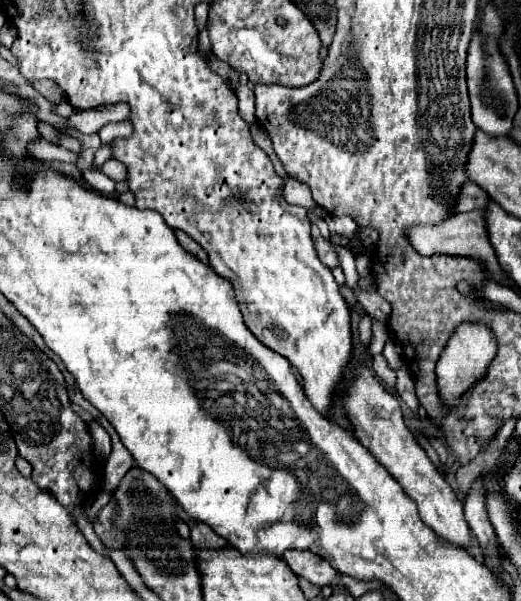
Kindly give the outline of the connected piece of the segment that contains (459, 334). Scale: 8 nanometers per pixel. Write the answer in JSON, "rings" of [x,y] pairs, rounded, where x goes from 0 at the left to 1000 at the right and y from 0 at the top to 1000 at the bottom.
{"rings":[[[885,537],[862,561],[862,567],[839,601],[839,611],[835,611],[839,647],[843,647],[843,661],[846,661],[850,674],[869,677],[873,667],[881,667],[916,634],[923,634],[931,627],[939,604],[950,597],[950,587],[954,587],[954,564],[935,541]]]}

